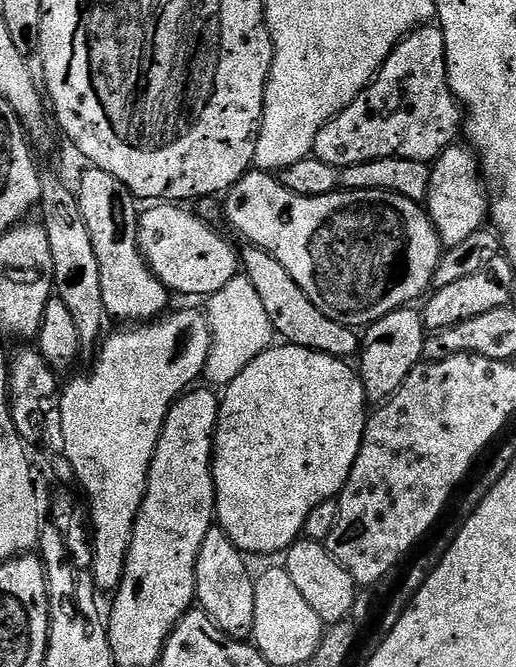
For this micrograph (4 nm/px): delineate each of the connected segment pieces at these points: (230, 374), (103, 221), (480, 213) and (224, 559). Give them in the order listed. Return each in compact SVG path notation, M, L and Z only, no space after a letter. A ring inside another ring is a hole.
M238 274L207 301L206 315L211 326L211 354L207 358L205 379L218 388L227 387L258 356L273 345L275 332L261 295L251 279Z
M91 166L85 169L80 176L80 188L78 187L76 197L82 210L82 218L86 218L86 230L90 230L90 242L94 242L94 254L98 258L98 278L102 278L102 302L105 313L109 317L121 316L124 320L132 320L128 322L151 322L169 311L170 293L168 287L152 273L140 253L138 201L125 184L114 178L114 174L106 174L106 170L98 170Z
M453 143L431 165L432 177L426 211L445 249L462 246L462 242L485 227L490 216L490 196L484 193L479 159L471 147L461 144Z
M218 526L211 528L202 538L196 563L196 599L199 611L206 613L222 631L236 640L251 637L254 626L254 590L256 581L248 573L249 561L245 553L230 542L230 538Z

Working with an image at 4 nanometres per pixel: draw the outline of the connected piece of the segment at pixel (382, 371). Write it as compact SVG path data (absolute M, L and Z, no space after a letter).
M412 306L386 314L363 333L358 371L360 381L364 383L364 393L373 405L379 406L388 400L399 390L402 382L406 382L417 364L424 360L425 339L424 317Z

